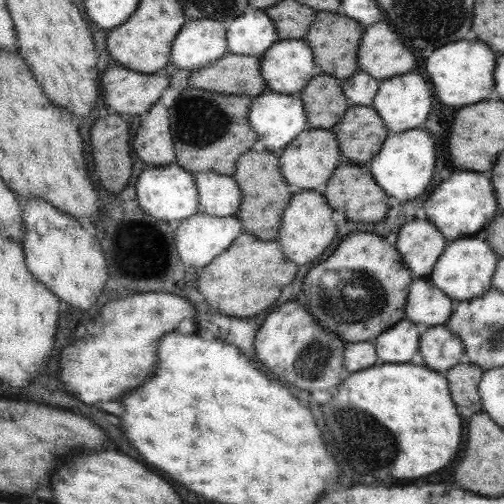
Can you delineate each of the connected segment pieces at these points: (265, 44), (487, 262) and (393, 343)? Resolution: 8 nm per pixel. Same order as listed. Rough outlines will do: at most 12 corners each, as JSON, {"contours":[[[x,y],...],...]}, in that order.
{"contours":[[[261,9],[226,31],[226,53],[260,57],[278,40]],[[477,238],[445,245],[427,277],[455,303],[491,288],[499,258]],[[405,318],[372,342],[376,362],[416,361],[419,332]]]}

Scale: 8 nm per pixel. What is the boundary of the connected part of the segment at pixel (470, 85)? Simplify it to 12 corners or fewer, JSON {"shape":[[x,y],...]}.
{"shape":[[459,40],[433,50],[433,96],[467,106],[493,88],[495,54]]}

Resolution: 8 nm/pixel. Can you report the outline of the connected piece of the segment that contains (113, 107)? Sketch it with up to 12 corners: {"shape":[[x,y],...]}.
{"shape":[[113,64],[98,79],[105,113],[142,116],[168,86]]}

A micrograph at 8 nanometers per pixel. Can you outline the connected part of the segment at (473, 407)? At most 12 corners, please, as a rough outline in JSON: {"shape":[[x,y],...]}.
{"shape":[[463,361],[443,373],[455,408],[482,412],[482,368]]}

